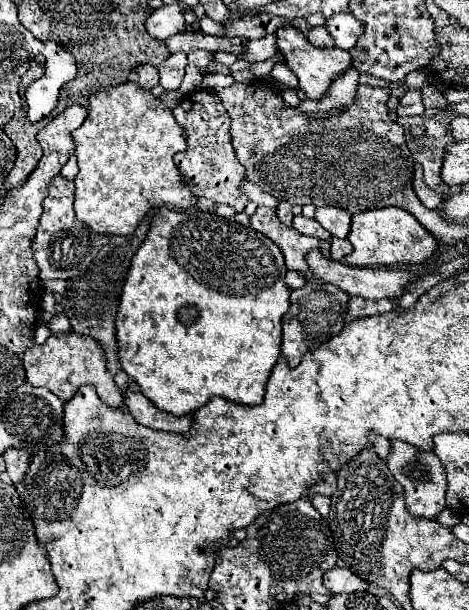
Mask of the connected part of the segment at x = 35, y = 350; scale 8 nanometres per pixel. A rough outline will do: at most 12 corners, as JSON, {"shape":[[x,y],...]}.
{"shape":[[64,332],[24,352],[26,380],[64,402],[84,384],[124,404],[92,338]]}

